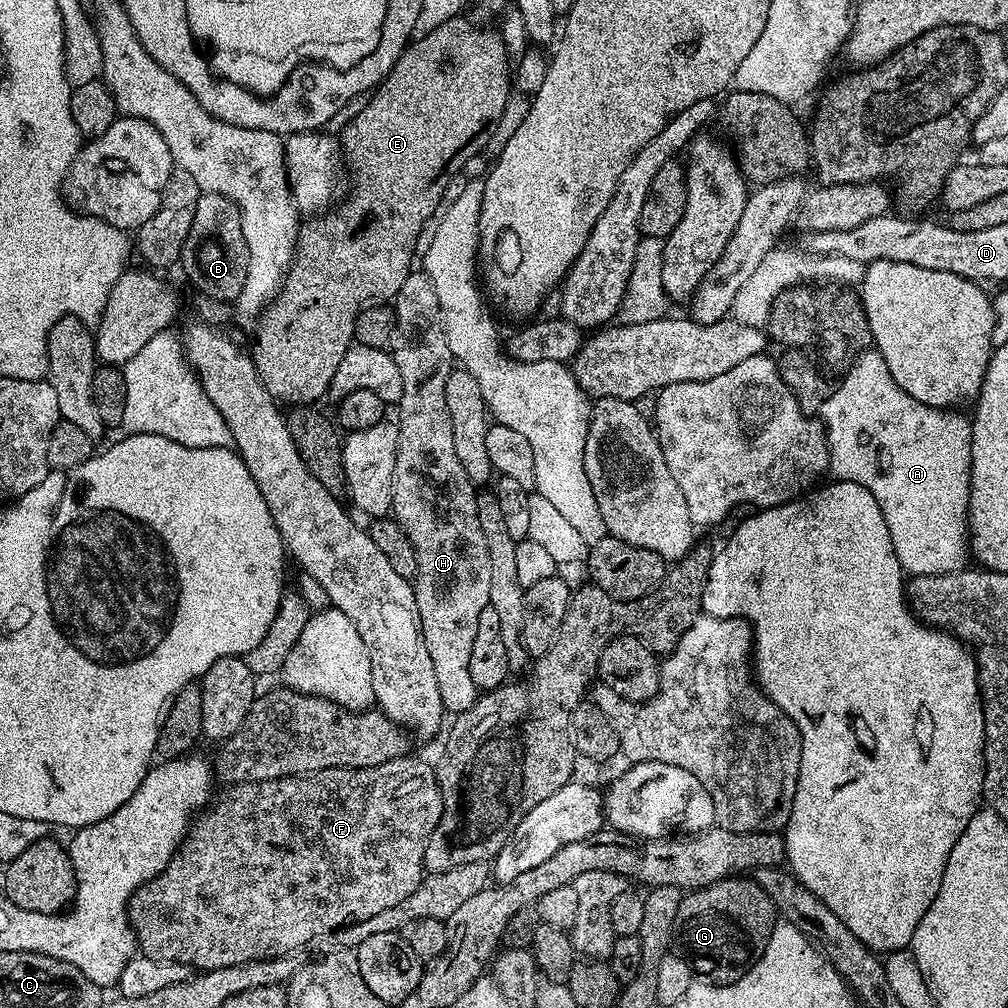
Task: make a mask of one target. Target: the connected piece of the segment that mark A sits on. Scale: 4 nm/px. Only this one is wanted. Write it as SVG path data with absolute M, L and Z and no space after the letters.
M864 350L857 356L860 357L849 366L848 373L840 380L840 385L837 383L833 387L830 398L826 398L826 402L818 413L819 419L828 433L828 467L831 475L837 480L858 482L858 486L866 486L866 490L870 490L870 494L874 494L874 498L882 510L882 518L886 518L886 530L890 530L890 542L894 542L894 554L898 558L901 568L909 577L961 571L970 560L968 499L972 497L972 421L967 415L964 417L960 410L931 408L918 402L910 394L906 394L906 390L902 390L898 386L898 382L894 382L880 352Z

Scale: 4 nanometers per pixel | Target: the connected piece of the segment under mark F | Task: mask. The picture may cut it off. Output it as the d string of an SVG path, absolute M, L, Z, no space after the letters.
M405 754L369 768L327 768L321 772L310 772L307 776L283 776L266 782L231 785L220 801L217 799L193 819L187 836L170 858L168 865L129 898L128 920L133 934L136 935L137 949L152 960L186 964L192 970L242 966L255 960L275 960L278 956L295 953L295 948L310 943L315 936L320 936L331 928L340 930L345 926L359 924L360 921L374 918L374 914L382 914L382 910L398 906L398 902L410 898L410 894L418 890L426 875L426 846L444 809L442 794L436 784L435 767L412 755Z

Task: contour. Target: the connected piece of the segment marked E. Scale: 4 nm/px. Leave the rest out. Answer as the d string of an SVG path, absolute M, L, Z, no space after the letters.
M461 14L450 18L450 22L442 22L442 26L430 30L430 34L415 37L404 49L398 62L394 62L394 70L390 70L390 74L386 74L386 78L380 83L379 88L375 89L363 101L365 104L353 114L352 121L344 128L344 133L338 136L347 175L349 177L352 175L352 193L344 201L341 199L331 210L309 219L312 220L309 224L301 223L299 225L292 265L288 267L284 282L276 291L276 296L260 313L258 323L255 325L255 328L257 327L256 341L253 342L252 348L250 347L250 355L262 386L272 395L273 400L281 405L288 404L287 406L312 406L320 402L316 400L322 399L324 395L326 397L329 395L334 370L338 370L338 362L342 362L346 350L351 348L354 343L356 315L373 302L395 301L398 290L402 290L402 282L406 282L408 273L414 268L412 260L414 261L418 242L418 230L422 230L426 218L436 215L436 207L442 198L442 190L446 190L450 178L461 175L465 171L464 163L483 153L484 147L490 141L491 134L498 126L498 120L502 117L502 112L510 97L508 84L510 88L510 60L508 64L508 48L504 45L503 38L494 29L483 28L482 25L475 24L468 14Z

